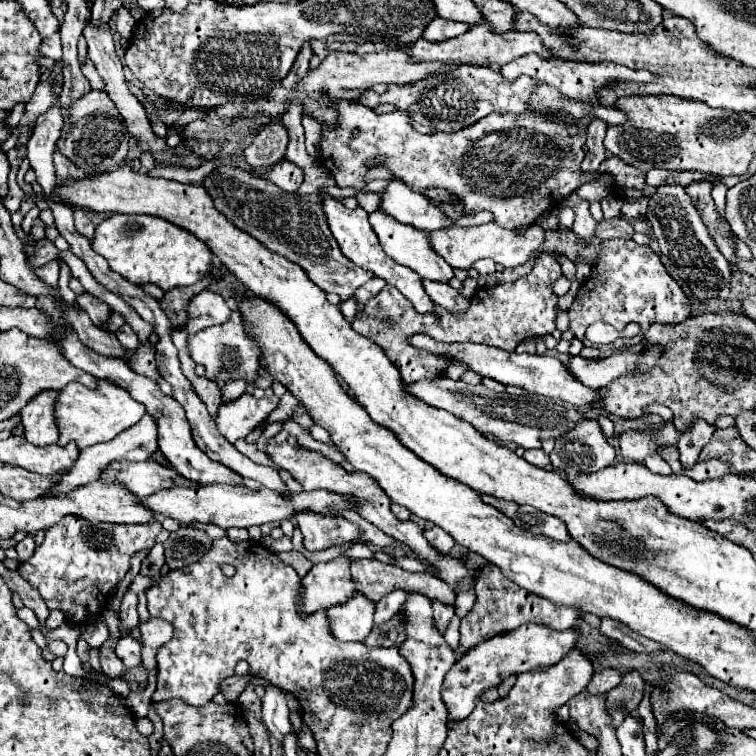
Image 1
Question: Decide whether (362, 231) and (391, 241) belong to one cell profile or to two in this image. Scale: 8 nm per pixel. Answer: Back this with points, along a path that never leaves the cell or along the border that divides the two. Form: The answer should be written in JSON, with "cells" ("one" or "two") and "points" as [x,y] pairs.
{"cells":"two","points":[[369,215],[370,224],[378,235],[384,252],[394,262],[414,270],[423,281]]}

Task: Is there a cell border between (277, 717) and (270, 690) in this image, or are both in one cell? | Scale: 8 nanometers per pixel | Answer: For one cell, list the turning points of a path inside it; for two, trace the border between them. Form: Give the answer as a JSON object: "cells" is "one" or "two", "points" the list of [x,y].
{"cells":"one","points":[[280,702]]}

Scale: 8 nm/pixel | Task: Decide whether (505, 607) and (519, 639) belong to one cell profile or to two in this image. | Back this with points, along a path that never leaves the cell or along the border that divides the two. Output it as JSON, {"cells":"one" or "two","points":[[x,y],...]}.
{"cells":"two","points":[[478,644],[494,636],[509,634],[520,626],[531,623],[542,623],[544,626],[549,626],[552,630],[558,631]]}

